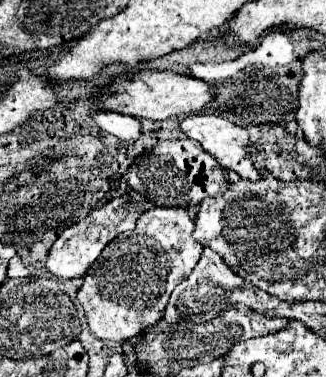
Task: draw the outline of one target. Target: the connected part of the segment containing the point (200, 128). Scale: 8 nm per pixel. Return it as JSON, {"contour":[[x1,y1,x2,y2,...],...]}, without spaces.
{"contour":[[191,114,187,118,181,120,181,128,183,132,191,138,191,140,197,140,211,156,215,156,215,160,225,166,227,170,233,170,237,172,241,178,247,178,247,180,261,180,261,174,259,170,251,164,251,158,249,158,249,146,251,146,251,140,249,140,249,132,221,116,211,116,211,114]]}

